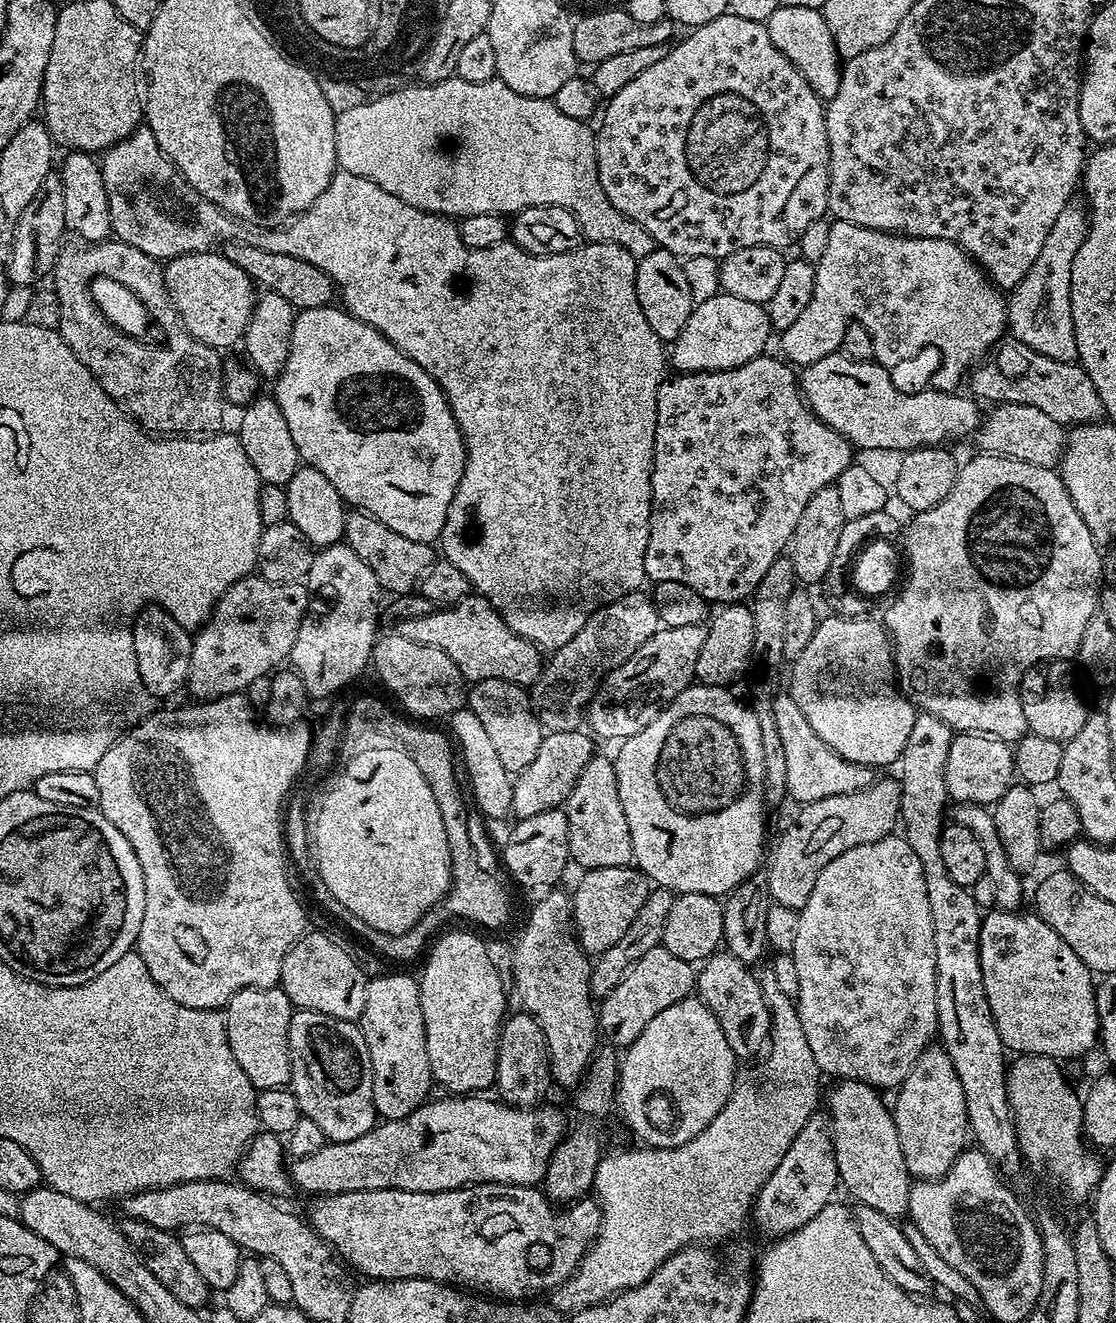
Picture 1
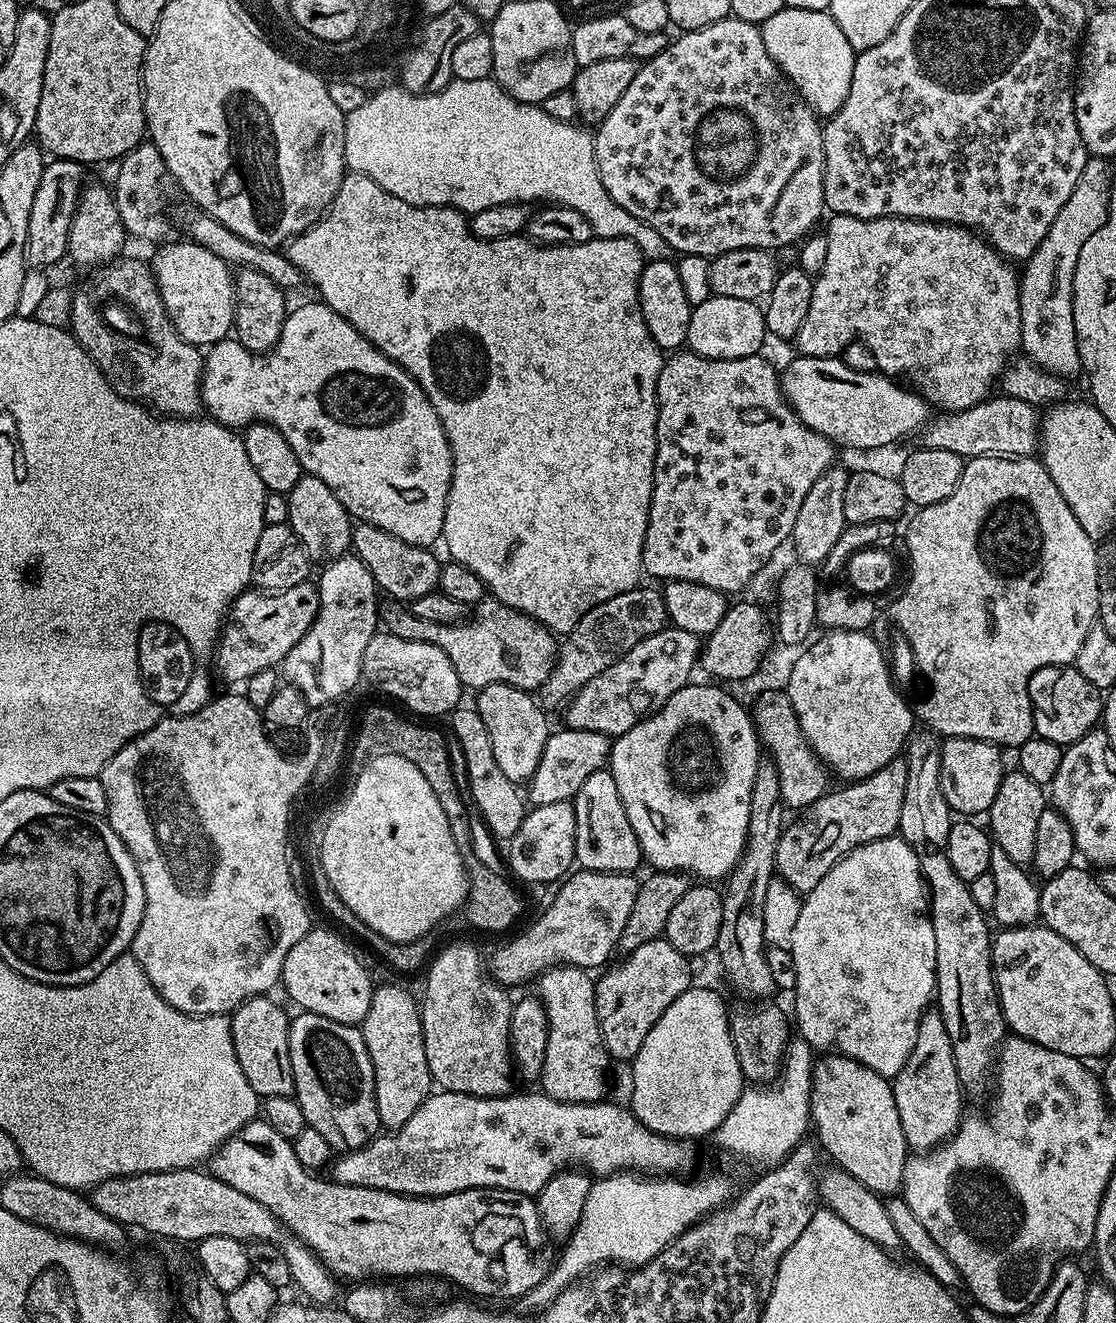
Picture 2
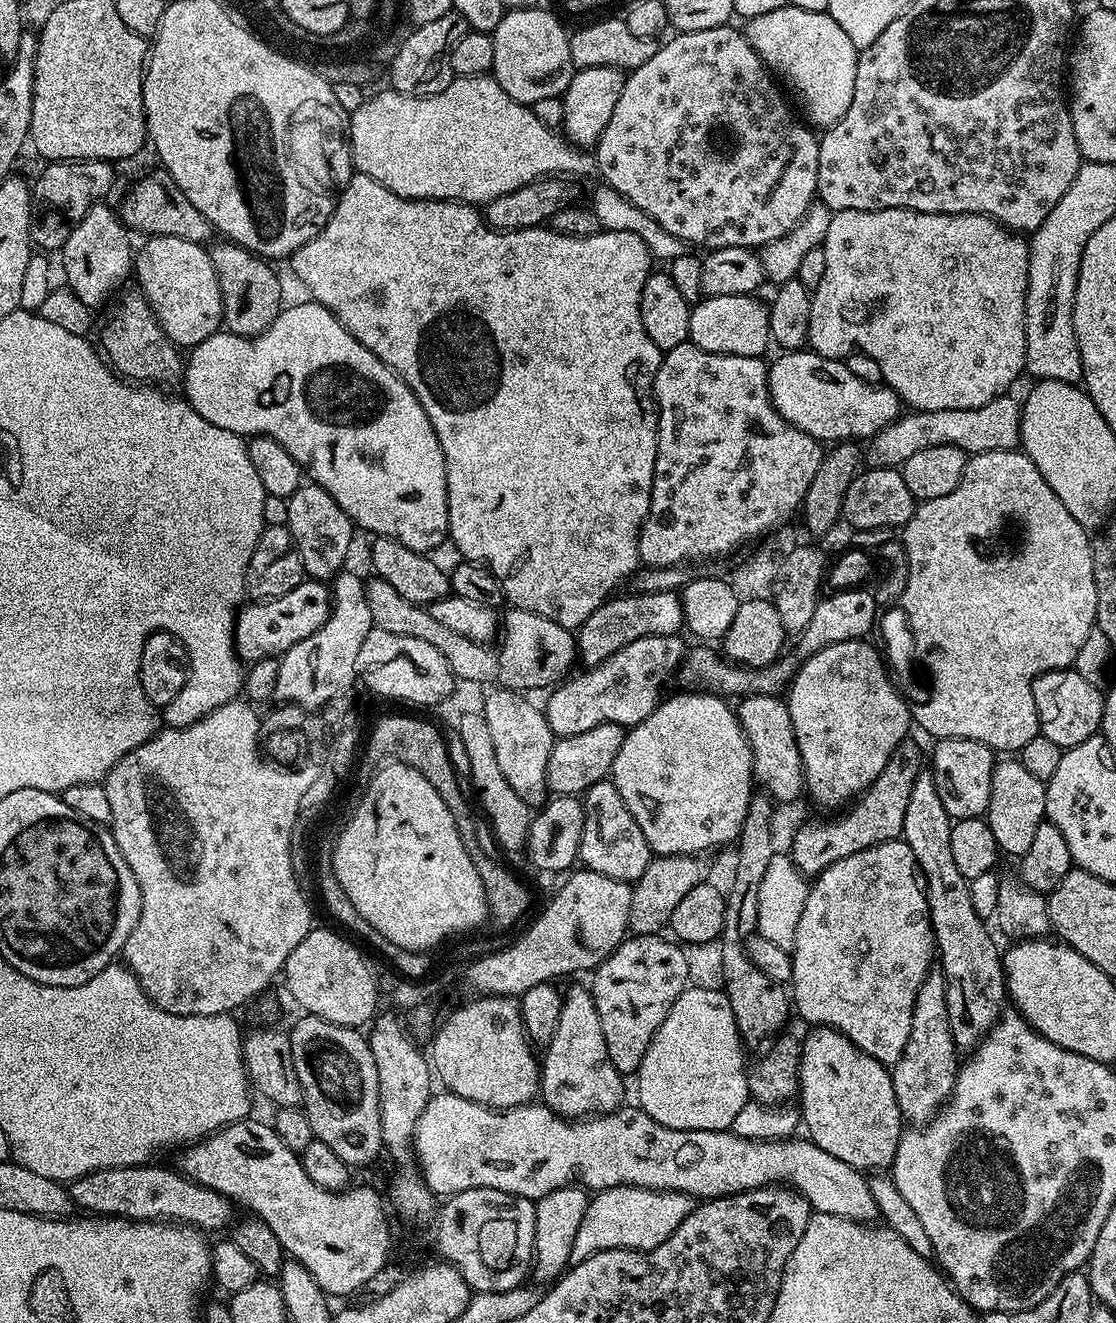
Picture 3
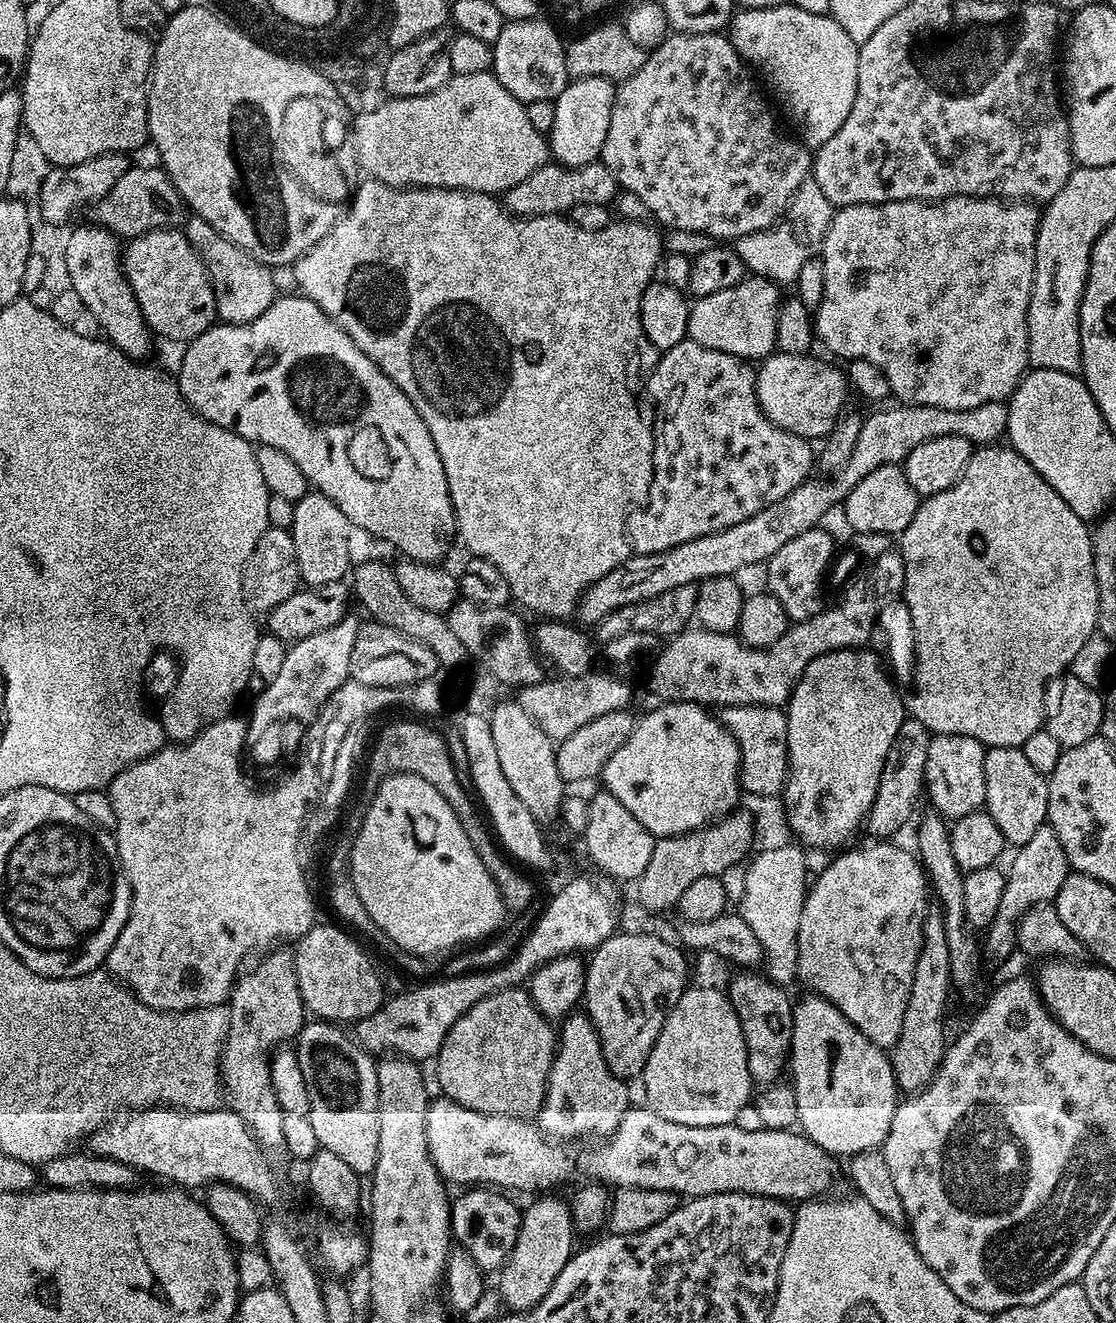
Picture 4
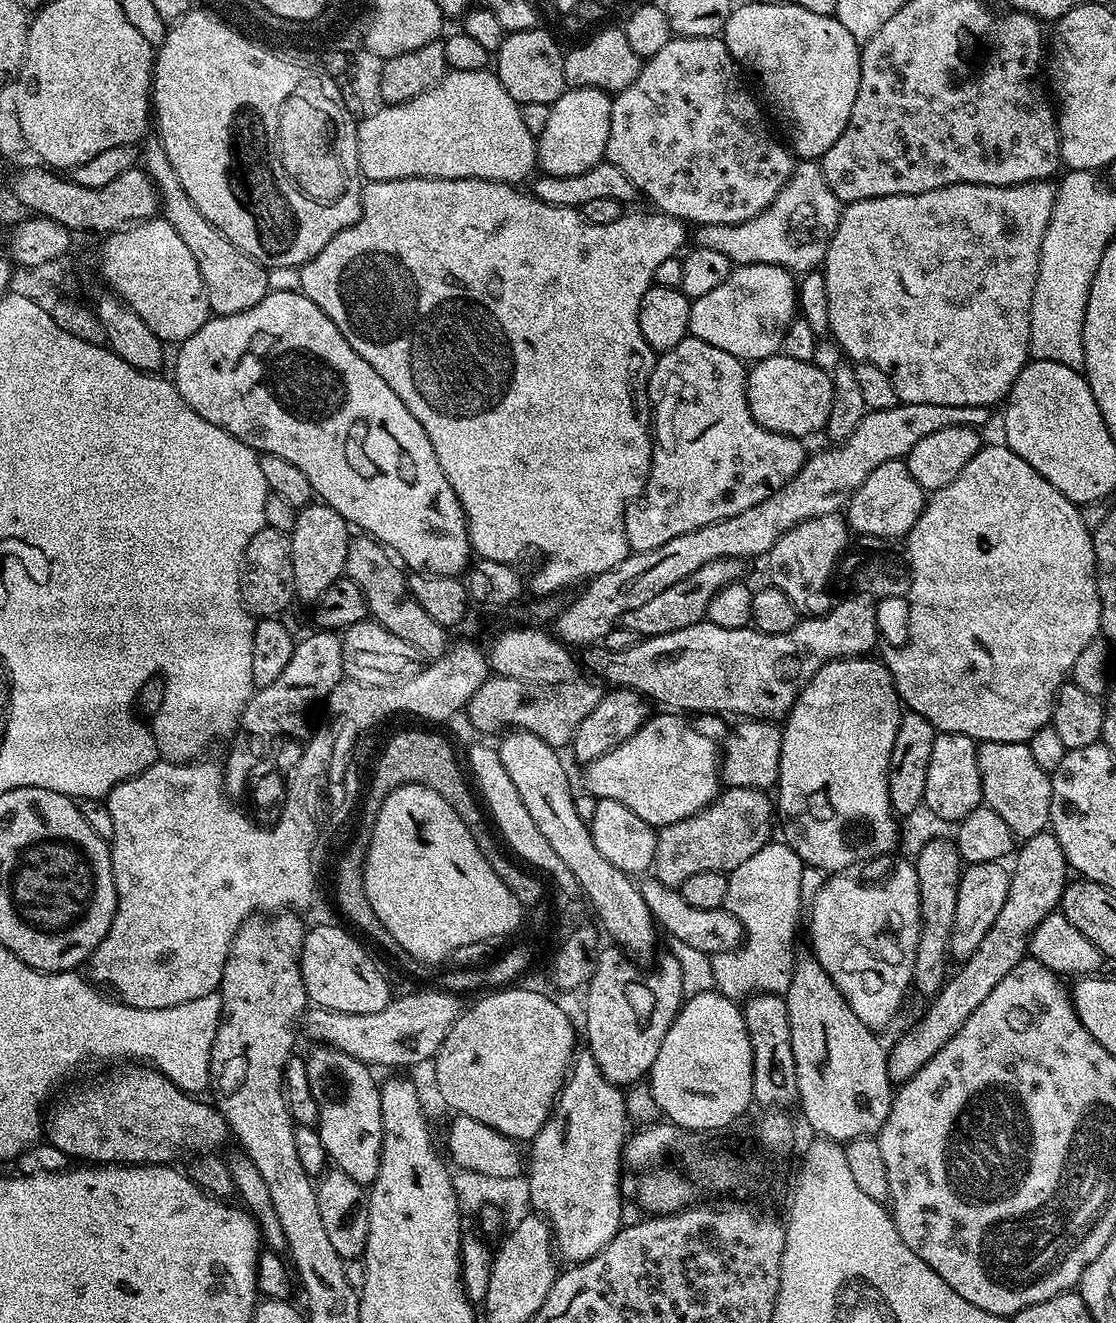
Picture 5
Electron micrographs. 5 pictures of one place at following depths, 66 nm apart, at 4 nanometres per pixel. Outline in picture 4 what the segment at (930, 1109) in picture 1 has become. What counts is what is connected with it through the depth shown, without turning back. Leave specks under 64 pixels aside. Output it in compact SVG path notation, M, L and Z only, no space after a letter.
M932 902L928 905L928 914L924 917L922 946L918 962L914 966L914 982L910 982L910 998L906 1002L906 1014L902 1014L902 1034L898 1034L896 1047L891 1049L890 1059L896 1075L896 1087L901 1093L915 1094L929 1084L940 1068L944 1058L946 1039L944 1040L944 1011L948 1008L948 992L953 991L950 974L950 946L946 944L946 922L940 912L940 905Z

